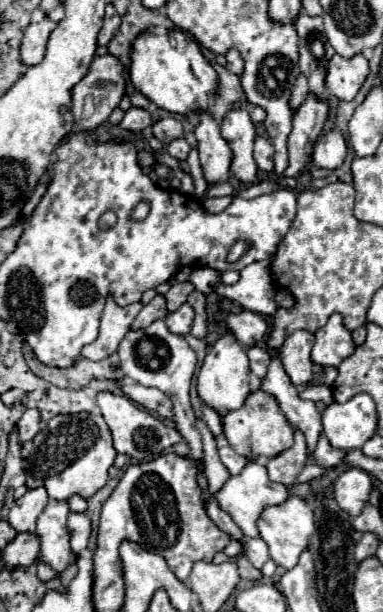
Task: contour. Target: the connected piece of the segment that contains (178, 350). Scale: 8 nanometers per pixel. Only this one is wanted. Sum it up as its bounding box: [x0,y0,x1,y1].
[118,320,210,508]

